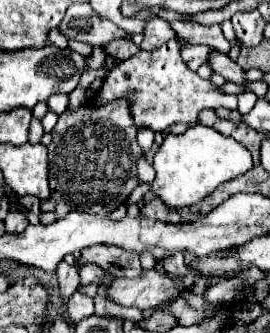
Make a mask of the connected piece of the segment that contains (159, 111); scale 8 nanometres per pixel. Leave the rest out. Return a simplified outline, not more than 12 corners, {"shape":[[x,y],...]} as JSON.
{"shape":[[179,40],[139,50],[95,102],[133,102],[135,124],[165,132],[205,108],[237,110],[179,56]]}

